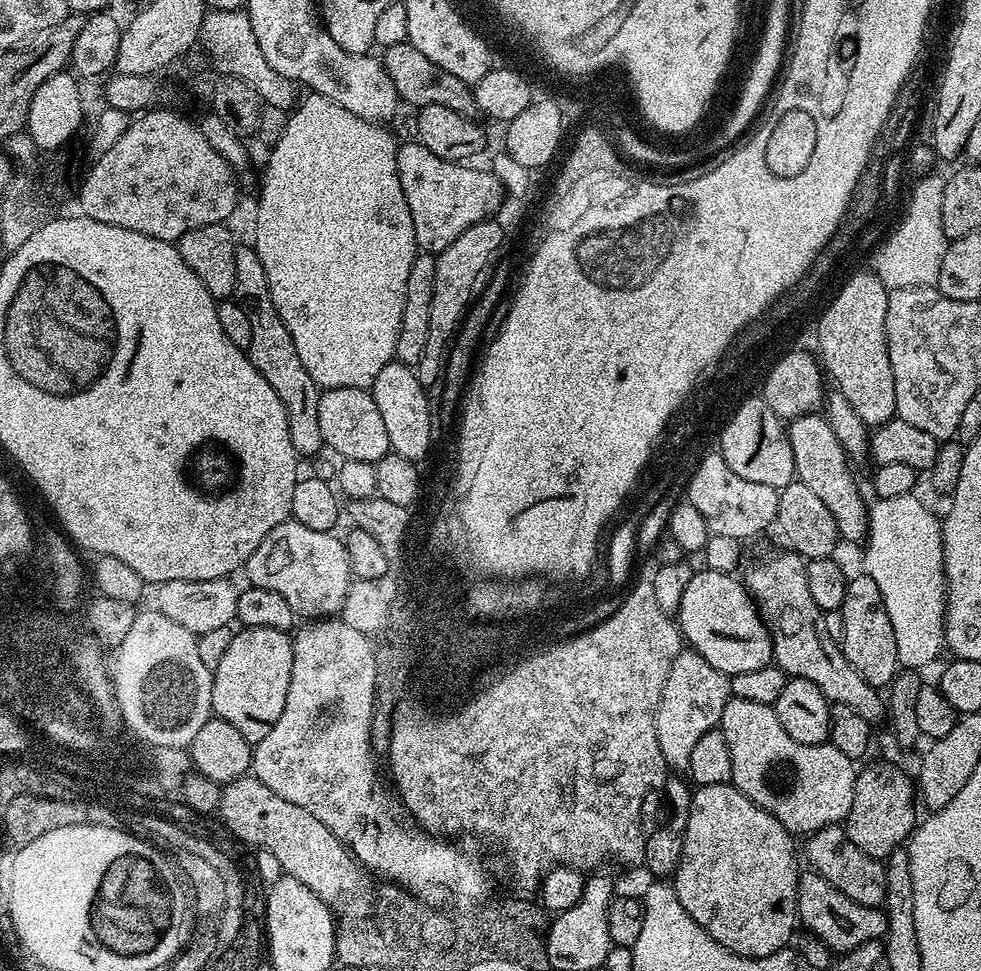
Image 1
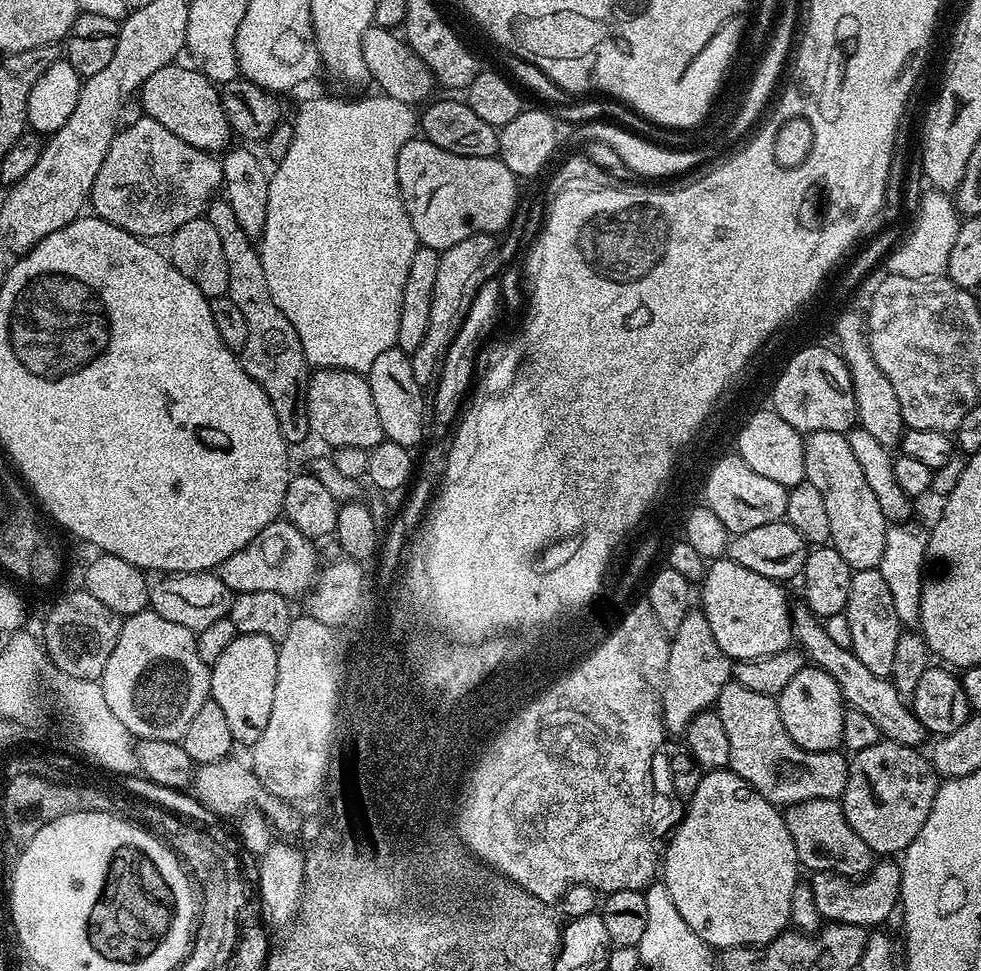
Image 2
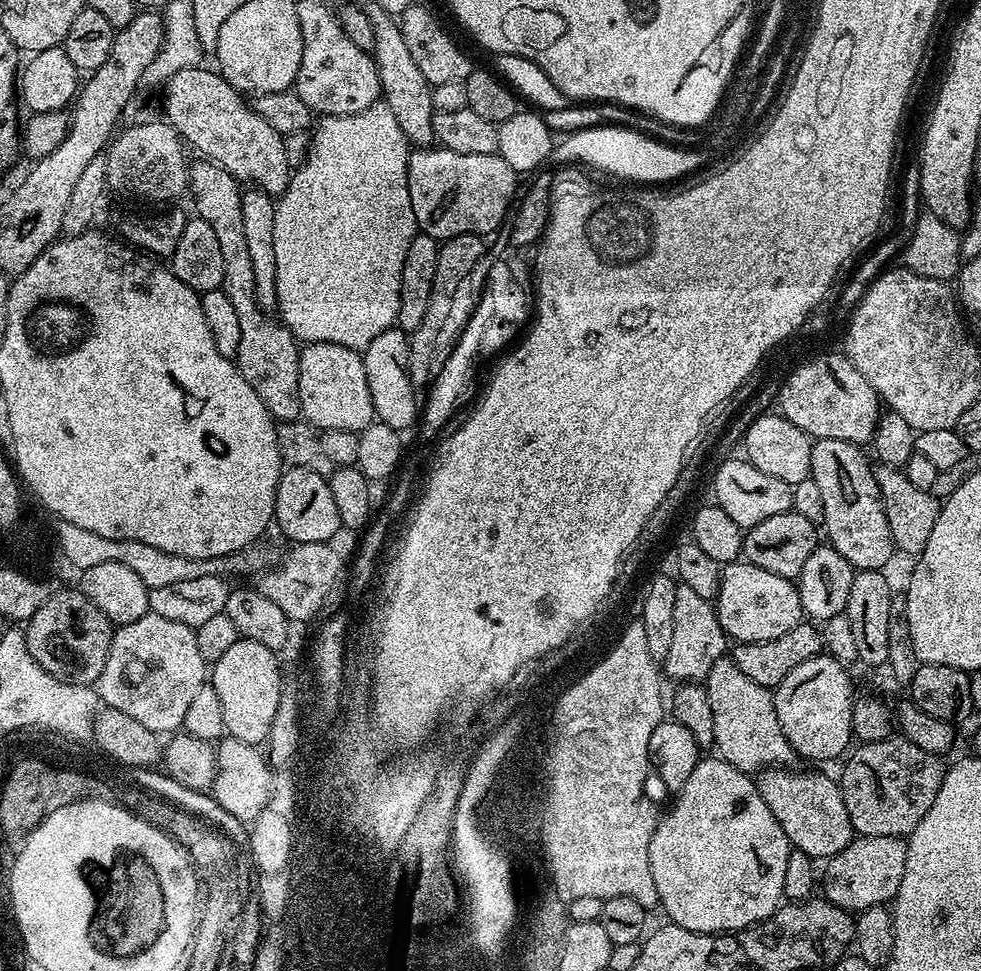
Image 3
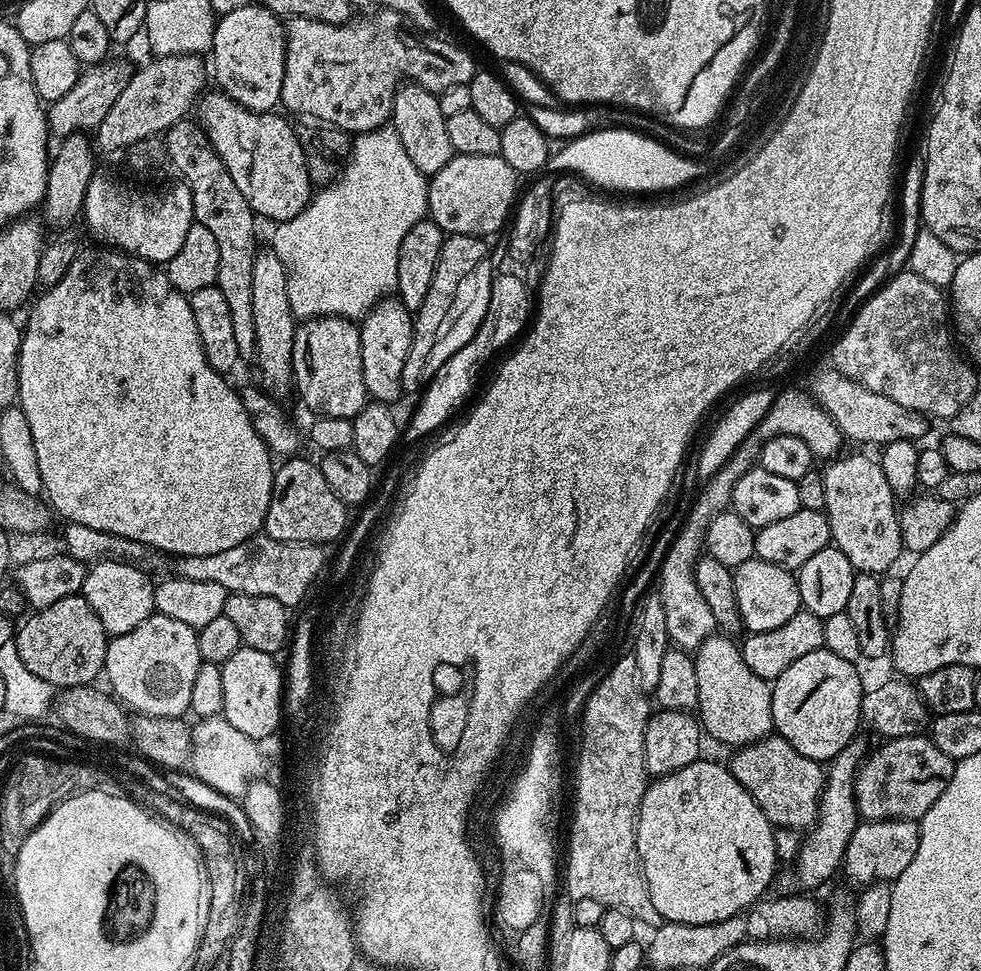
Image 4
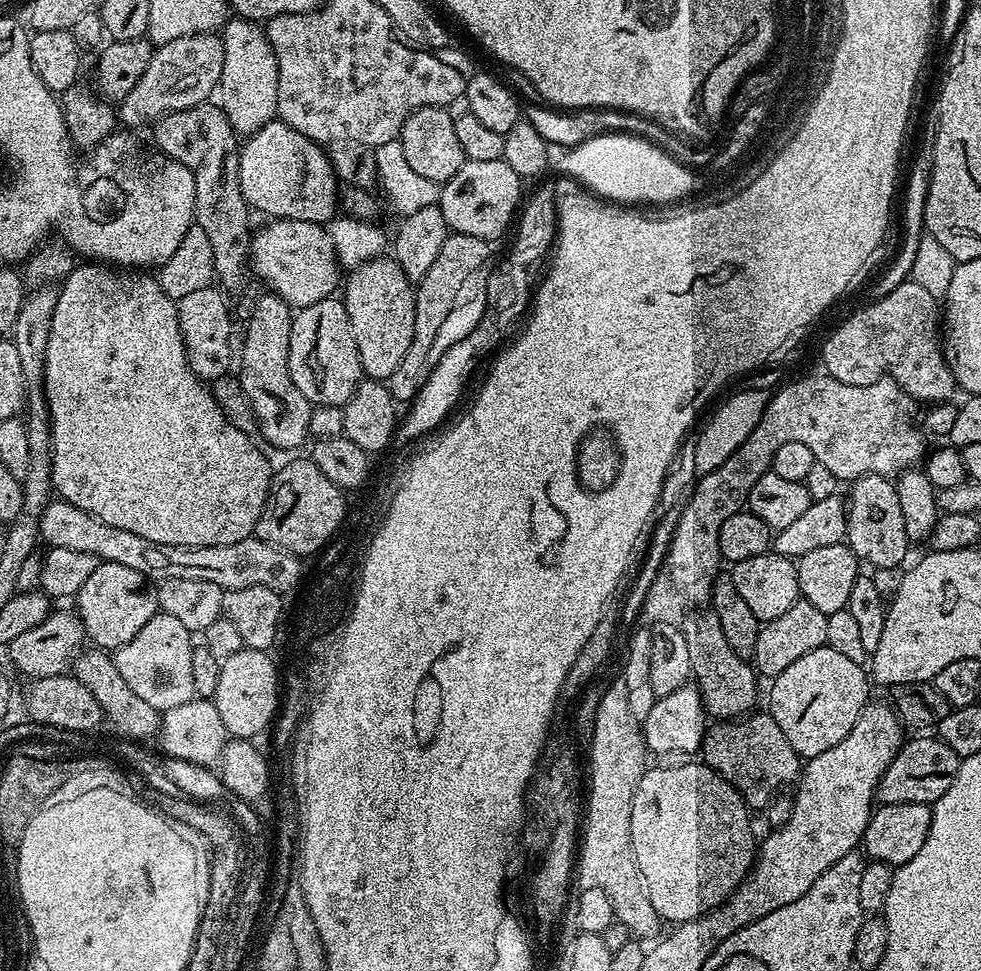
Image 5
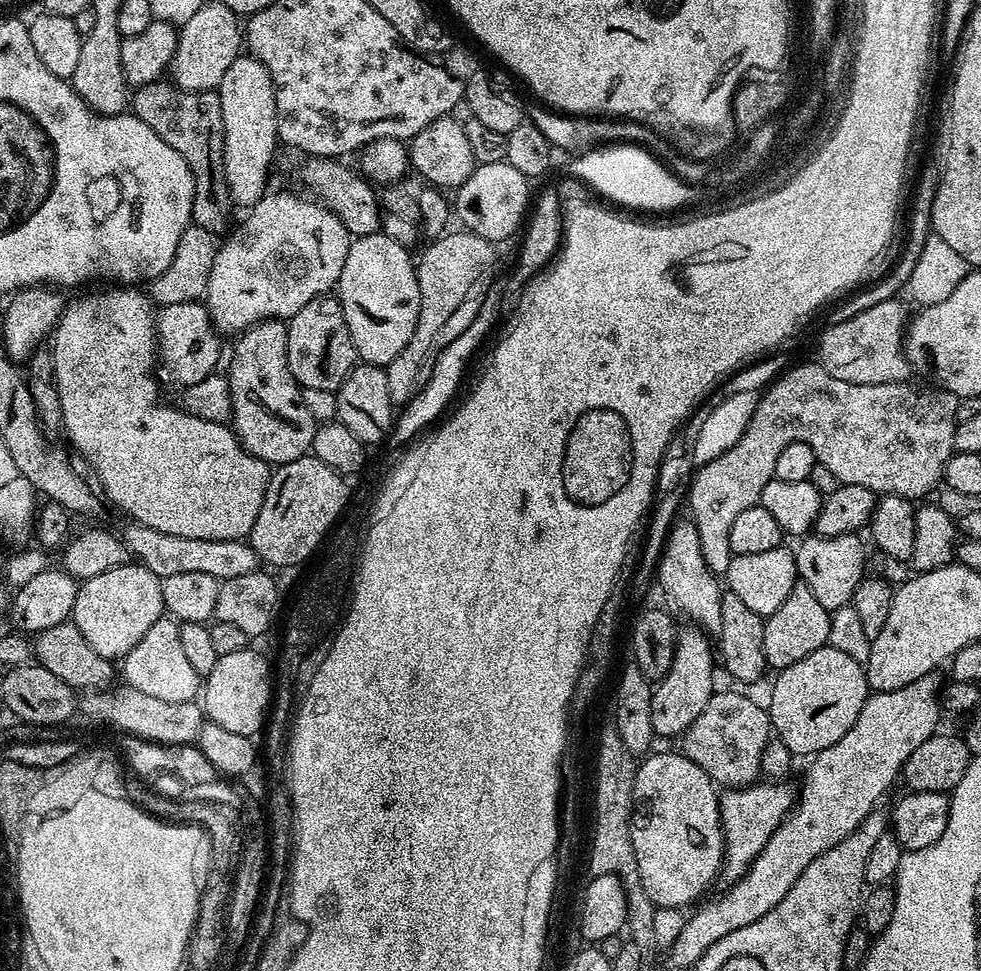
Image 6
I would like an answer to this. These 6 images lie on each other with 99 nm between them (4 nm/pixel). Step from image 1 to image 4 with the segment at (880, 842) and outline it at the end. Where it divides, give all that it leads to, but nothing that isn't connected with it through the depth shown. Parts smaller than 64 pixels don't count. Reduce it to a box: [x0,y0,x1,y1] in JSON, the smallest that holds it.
[855,735,956,820]

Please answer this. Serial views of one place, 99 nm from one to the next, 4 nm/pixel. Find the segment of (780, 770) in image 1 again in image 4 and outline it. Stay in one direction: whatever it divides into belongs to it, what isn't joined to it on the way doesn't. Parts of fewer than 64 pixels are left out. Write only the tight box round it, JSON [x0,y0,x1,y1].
[694,634,773,749]

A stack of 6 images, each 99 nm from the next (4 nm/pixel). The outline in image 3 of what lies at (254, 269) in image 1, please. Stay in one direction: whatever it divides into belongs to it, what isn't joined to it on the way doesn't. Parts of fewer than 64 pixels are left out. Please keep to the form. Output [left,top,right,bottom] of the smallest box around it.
[188,158,301,422]

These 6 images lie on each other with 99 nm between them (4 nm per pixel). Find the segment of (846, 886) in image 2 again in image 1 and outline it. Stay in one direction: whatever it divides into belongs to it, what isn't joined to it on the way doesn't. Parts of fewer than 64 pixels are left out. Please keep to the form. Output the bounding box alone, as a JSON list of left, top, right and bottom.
[796,870,888,954]

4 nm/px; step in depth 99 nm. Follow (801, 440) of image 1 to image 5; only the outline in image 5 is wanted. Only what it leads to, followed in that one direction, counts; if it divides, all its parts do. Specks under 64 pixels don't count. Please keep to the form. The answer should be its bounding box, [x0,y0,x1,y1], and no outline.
[846,476,910,569]

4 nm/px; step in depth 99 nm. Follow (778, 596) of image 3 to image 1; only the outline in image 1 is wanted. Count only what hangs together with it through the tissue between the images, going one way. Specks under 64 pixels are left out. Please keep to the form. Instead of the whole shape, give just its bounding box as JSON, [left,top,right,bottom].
[678,567,773,678]

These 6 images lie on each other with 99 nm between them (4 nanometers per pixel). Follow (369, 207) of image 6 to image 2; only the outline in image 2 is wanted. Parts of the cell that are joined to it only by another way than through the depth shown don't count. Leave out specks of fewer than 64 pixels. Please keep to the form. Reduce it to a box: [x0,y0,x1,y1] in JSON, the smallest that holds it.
[138,63,234,153]

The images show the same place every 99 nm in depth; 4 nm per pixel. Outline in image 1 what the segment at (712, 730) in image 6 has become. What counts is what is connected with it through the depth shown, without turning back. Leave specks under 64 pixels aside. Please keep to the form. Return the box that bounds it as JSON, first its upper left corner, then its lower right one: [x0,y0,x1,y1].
[802,824,886,908]

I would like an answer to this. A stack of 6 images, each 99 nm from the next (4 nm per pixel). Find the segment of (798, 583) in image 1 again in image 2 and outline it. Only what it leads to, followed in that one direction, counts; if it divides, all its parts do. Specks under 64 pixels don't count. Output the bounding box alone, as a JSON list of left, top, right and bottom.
[791,607,926,749]

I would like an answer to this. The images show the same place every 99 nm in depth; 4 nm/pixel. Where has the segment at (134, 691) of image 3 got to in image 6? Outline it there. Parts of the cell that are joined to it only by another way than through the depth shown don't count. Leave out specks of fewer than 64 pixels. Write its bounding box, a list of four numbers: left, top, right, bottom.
[122,618,202,702]

